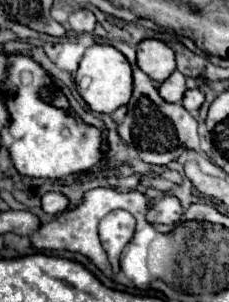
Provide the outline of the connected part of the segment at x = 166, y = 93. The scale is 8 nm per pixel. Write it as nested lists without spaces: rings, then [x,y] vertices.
[[[173,71],[171,77],[167,81],[161,83],[159,87],[159,95],[167,101],[167,103],[181,103],[183,95],[185,95],[187,87],[185,87],[185,77],[179,71]]]

